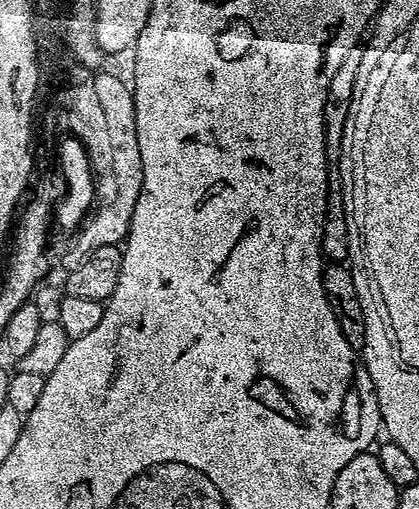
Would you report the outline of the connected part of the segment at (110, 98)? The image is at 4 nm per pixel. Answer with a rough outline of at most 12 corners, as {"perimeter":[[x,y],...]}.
{"perimeter":[[94,75],[108,116],[121,188],[113,208],[85,226],[66,273],[91,250],[120,245],[143,190],[133,89]]}

